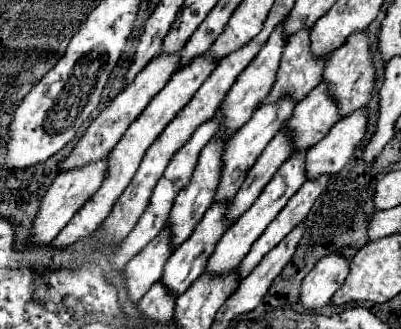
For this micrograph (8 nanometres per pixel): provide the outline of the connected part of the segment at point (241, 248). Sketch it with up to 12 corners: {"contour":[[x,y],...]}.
{"contour":[[304,156],[288,158],[228,228],[206,274],[238,268],[304,184]]}

